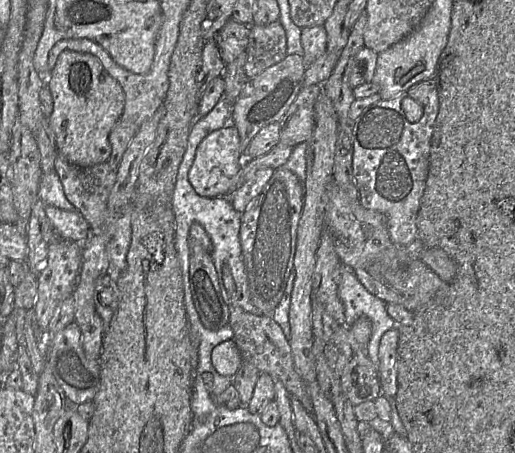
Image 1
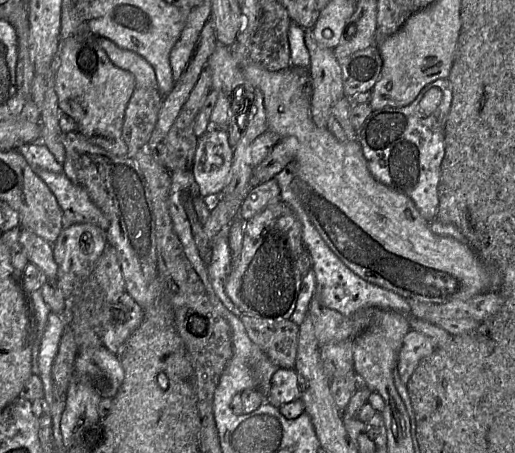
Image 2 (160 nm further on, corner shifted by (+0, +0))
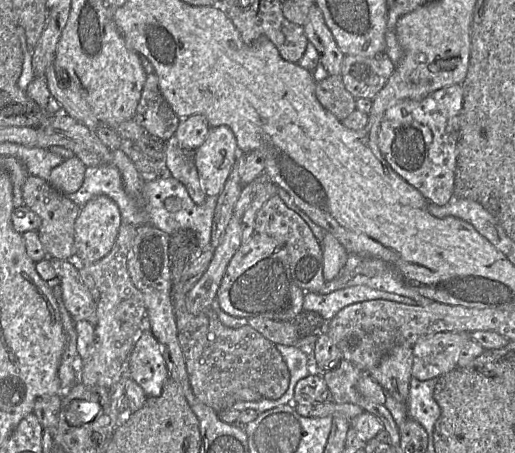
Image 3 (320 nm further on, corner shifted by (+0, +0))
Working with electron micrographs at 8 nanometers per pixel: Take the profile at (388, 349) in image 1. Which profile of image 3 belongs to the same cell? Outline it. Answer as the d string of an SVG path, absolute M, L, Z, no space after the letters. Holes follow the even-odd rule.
M440 332L418 340L413 346L412 377L438 379L458 367L460 351L470 333Z

